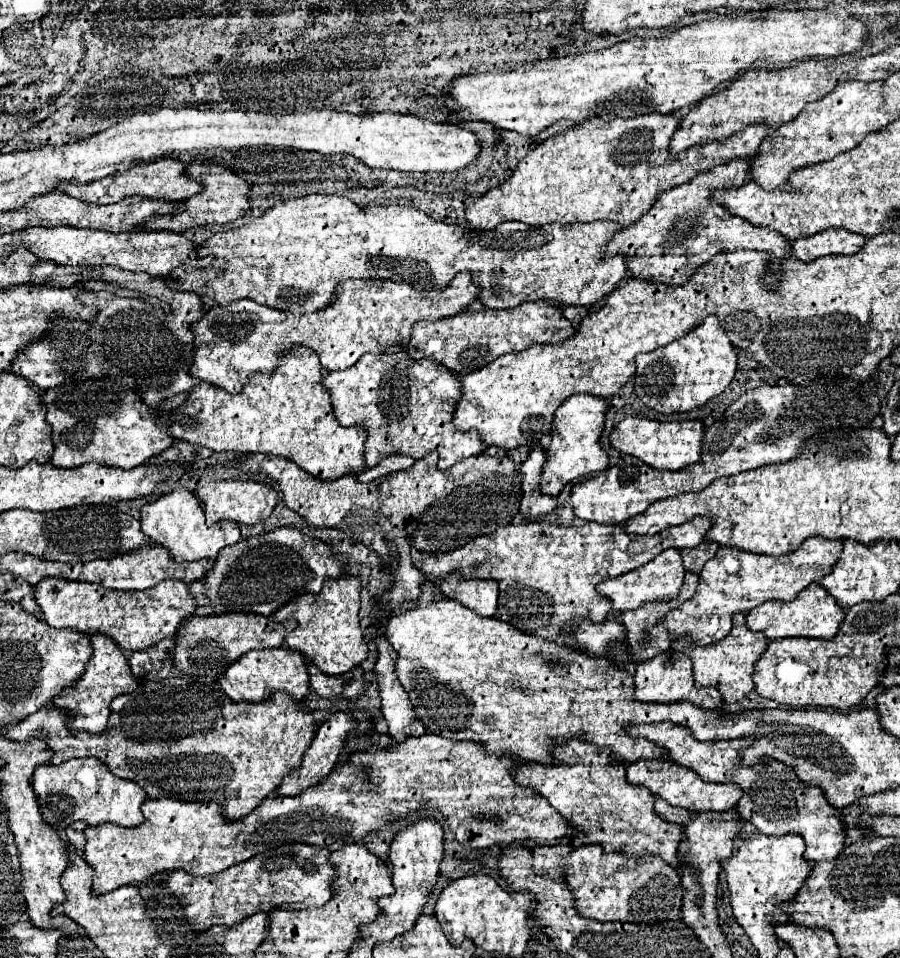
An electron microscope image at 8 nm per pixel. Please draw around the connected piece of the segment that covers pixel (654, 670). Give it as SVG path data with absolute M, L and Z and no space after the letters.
M666 651L656 655L650 661L644 661L636 669L636 681L634 681L634 699L636 701L650 701L650 703L676 703L676 701L690 701L692 705L700 709L718 709L722 703L722 697L718 689L712 687L694 687L694 675L692 675L692 661L680 653L680 651Z

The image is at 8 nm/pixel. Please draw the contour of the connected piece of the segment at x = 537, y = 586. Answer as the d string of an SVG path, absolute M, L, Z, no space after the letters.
M694 517L692 521L676 527L668 527L658 535L644 535L644 537L632 537L624 533L616 525L600 525L600 523L582 523L572 527L554 527L554 525L542 525L542 523L528 523L528 525L506 525L496 529L490 535L482 535L466 543L464 547L456 551L448 551L444 555L424 555L412 547L412 559L416 567L420 567L430 581L444 579L448 571L458 571L464 577L476 577L476 579L496 579L499 583L499 598L496 617L500 621L506 621L514 625L516 629L542 637L546 641L560 643L562 631L572 625L574 621L580 623L582 619L590 619L592 623L602 623L608 619L612 611L612 601L596 591L596 585L604 579L624 575L632 569L638 569L652 561L658 553L664 549L676 547L676 549L690 549L700 545L706 539L708 529L712 527L712 521L708 517Z

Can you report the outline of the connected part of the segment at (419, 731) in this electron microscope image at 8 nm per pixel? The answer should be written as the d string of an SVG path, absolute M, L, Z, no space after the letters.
M382 631L374 635L374 643L378 647L378 661L374 665L374 675L378 679L380 699L382 699L382 713L388 723L388 733L396 743L402 743L406 737L420 737L426 733L424 723L414 713L414 707L408 699L408 693L400 685L394 673L396 653L392 645L386 641Z

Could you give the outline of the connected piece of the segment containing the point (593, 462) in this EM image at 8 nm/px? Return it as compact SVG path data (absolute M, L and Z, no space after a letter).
M580 393L562 403L562 407L554 413L552 425L552 441L548 447L548 459L542 469L542 493L558 495L562 487L580 475L590 475L604 471L608 467L608 453L600 445L600 435L604 429L606 413L610 409L610 401L604 397Z

